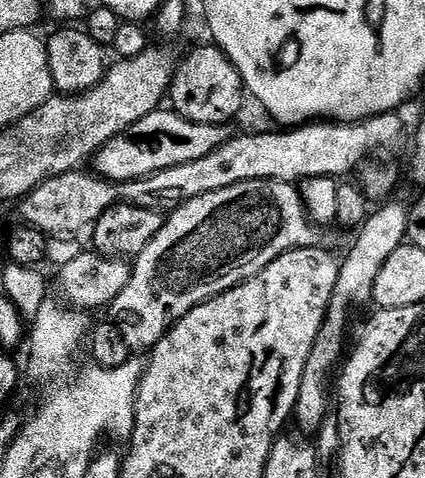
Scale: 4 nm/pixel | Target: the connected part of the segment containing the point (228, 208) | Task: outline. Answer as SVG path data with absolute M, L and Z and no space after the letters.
M252 180L251 182L239 182L235 186L227 186L223 190L215 190L211 194L203 194L199 198L191 198L191 202L181 204L178 208L174 208L172 212L165 216L165 225L159 230L159 234L155 234L155 238L151 238L151 242L141 251L132 261L133 273L131 274L131 282L127 282L127 286L119 294L119 298L115 298L115 302L110 304L107 309L109 320L105 320L101 325L94 327L91 332L91 344L93 340L93 357L96 363L103 368L118 368L123 366L127 361L134 359L135 354L148 353L157 345L165 333L182 320L192 308L198 308L201 304L215 299L216 296L223 295L227 290L237 287L244 280L249 280L255 274L262 272L268 264L275 258L282 256L284 252L290 252L296 248L312 248L318 243L317 232L318 225L310 220L305 203L301 200L301 193L296 183L287 180Z

